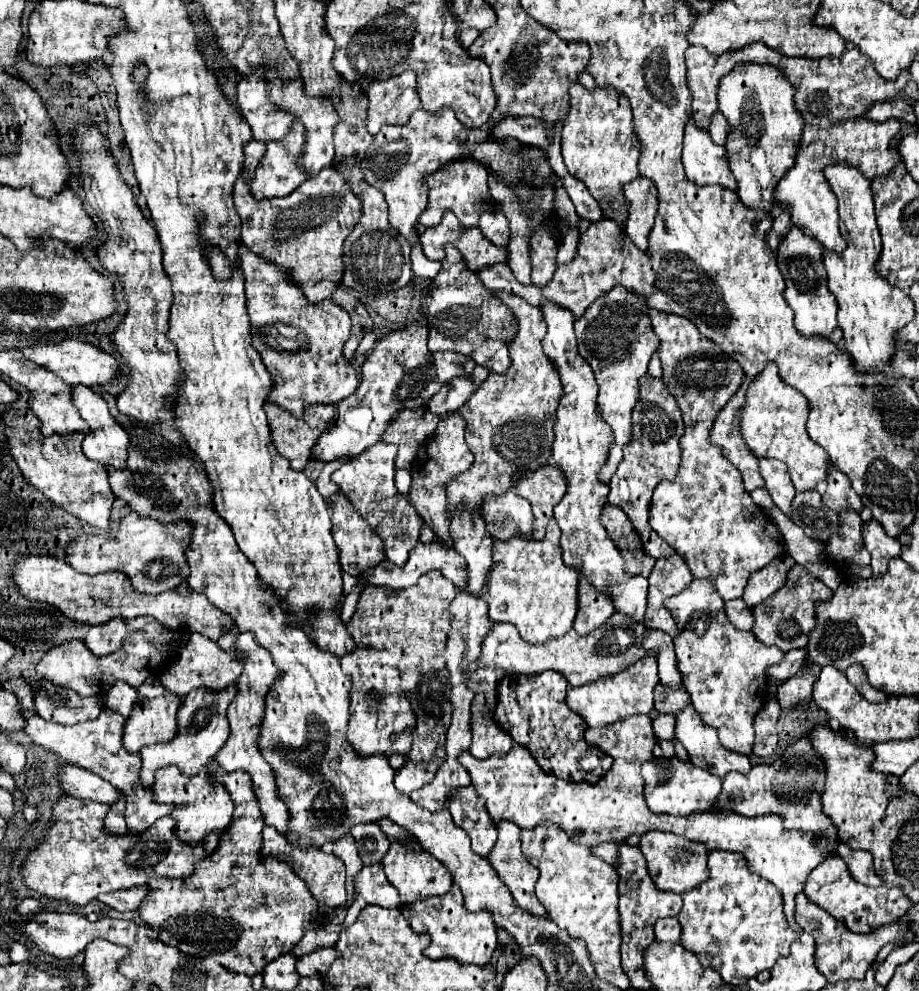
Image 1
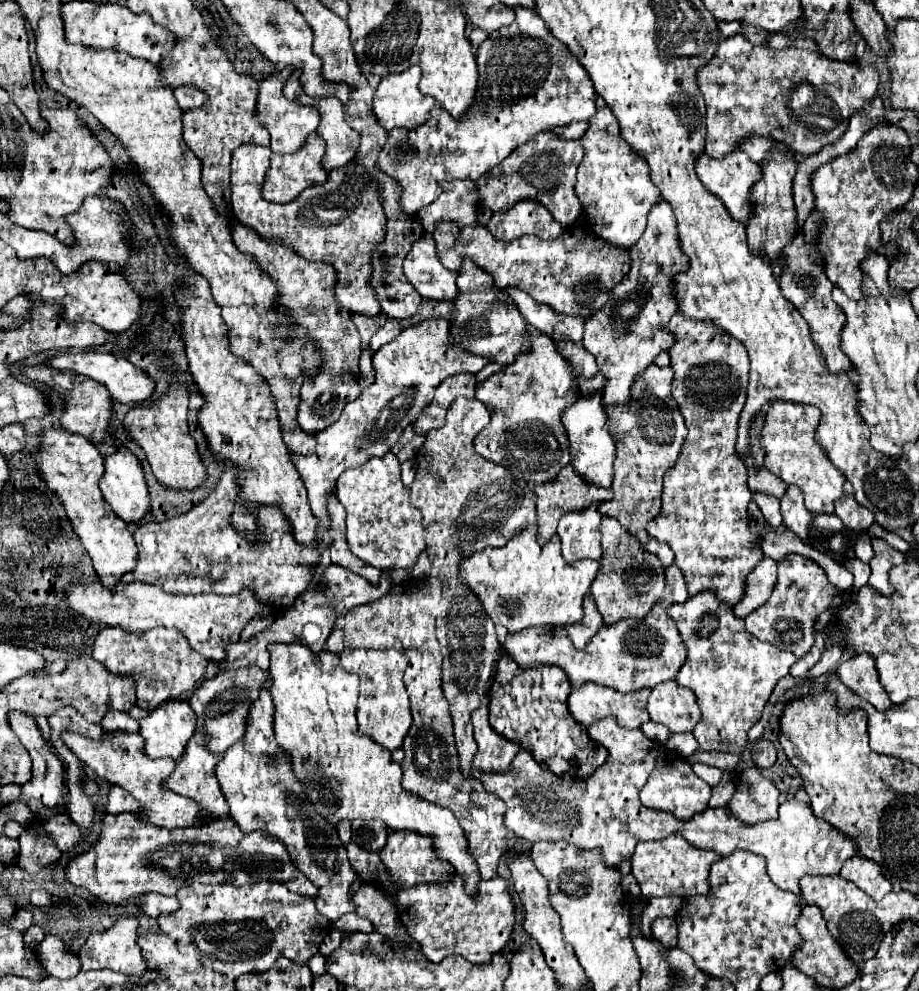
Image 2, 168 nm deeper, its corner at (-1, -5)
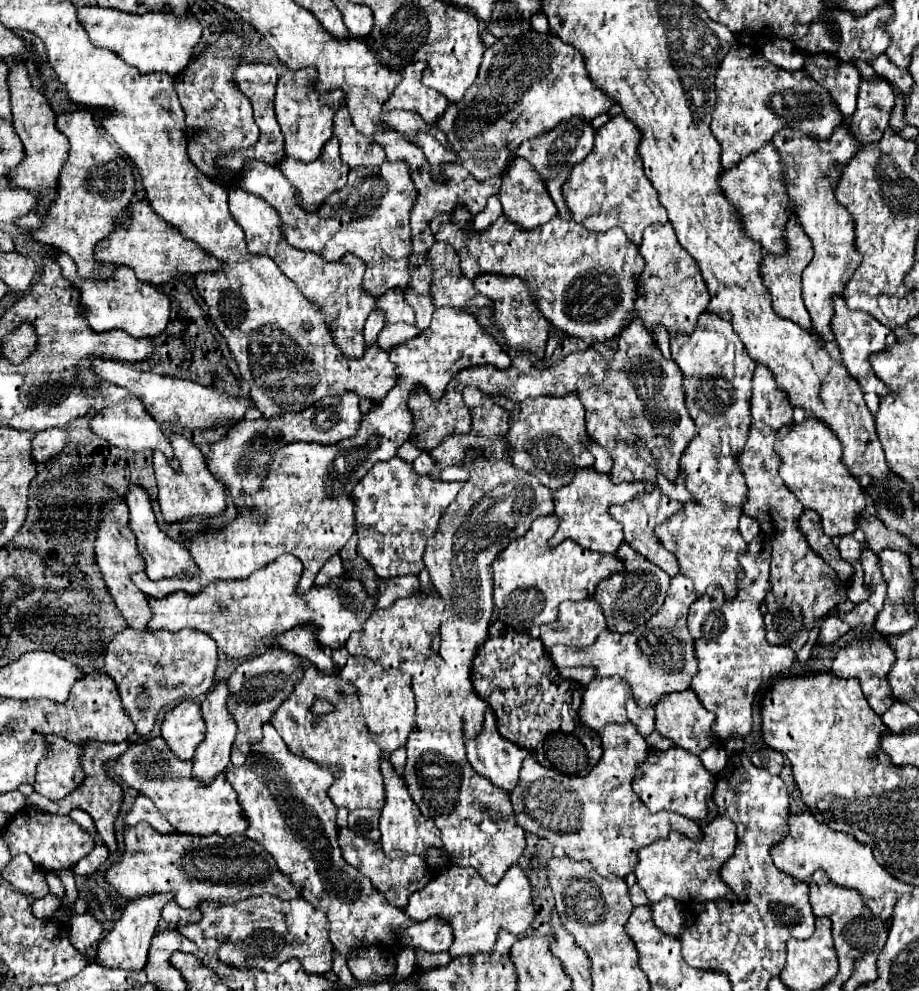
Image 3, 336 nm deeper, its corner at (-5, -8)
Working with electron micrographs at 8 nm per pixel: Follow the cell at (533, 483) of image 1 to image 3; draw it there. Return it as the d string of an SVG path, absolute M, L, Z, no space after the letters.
M578 468L576 478L554 492L554 516L558 518L558 530L550 538L550 546L560 544L564 538L572 538L584 548L596 550L596 552L614 552L618 544L622 542L622 526L610 518L608 508L612 504L624 504L630 498L636 498L644 490L650 490L648 484L614 484L608 476L596 474L592 468Z

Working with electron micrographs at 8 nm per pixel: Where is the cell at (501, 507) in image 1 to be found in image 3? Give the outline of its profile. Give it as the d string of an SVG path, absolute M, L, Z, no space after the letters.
M464 388L464 404L472 416L472 428L468 434L452 434L444 438L434 450L428 452L434 462L430 478L438 480L444 468L460 466L468 450L478 448L482 452L470 464L470 478L460 490L458 498L442 512L438 530L426 544L424 564L436 592L446 602L440 624L440 656L450 670L450 692L454 698L454 708L458 708L464 722L464 742L468 742L480 732L484 710L488 706L476 694L470 678L478 646L486 642L494 616L490 564L498 552L504 550L512 540L520 538L536 518L552 514L554 504L550 490L542 486L538 478L532 478L530 474L524 474L524 470L516 470L512 466L508 444L504 442L504 434L508 432L508 412L496 406L486 392L474 388Z

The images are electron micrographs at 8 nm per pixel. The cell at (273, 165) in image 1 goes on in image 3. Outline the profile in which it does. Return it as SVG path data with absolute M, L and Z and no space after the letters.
M336 138L328 140L322 154L314 160L314 162L300 162L300 160L294 160L294 158L284 158L278 168L282 170L282 174L290 180L290 184L296 188L296 192L300 194L300 200L298 200L298 206L302 210L316 210L316 206L320 206L320 202L324 202L324 198L340 188L344 188L346 184L346 174L350 170L350 166L344 166L344 162L340 162L340 154L338 154L338 142Z

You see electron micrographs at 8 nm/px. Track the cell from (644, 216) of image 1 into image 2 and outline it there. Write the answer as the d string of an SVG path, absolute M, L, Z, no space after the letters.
M666 201L652 207L648 213L648 227L640 241L630 247L630 255L630 273L614 287L610 301L586 319L582 339L584 349L596 357L598 371L606 377L604 407L628 405L630 385L636 375L642 373L660 351L668 351L676 341L674 335L666 331L666 325L678 311L676 275L688 271L688 257L678 243L676 217Z

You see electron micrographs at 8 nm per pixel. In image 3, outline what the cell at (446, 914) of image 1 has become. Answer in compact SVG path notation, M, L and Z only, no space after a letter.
M518 864L510 866L498 884L488 884L474 868L448 866L422 890L416 890L404 910L410 918L424 922L432 916L444 918L454 934L454 942L448 948L452 958L462 954L490 954L496 946L498 932L504 928L514 936L522 936L534 920L534 906L530 894L530 882Z

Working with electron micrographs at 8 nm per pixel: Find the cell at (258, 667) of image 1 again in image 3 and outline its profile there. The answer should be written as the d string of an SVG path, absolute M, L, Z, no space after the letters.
M264 724L264 738L262 738L262 742L256 742L256 744L252 746L252 750L248 752L248 758L246 758L246 762L244 762L242 766L238 766L238 768L236 768L236 766L228 766L228 768L226 768L226 780L232 784L232 788L234 788L236 794L238 794L238 804L240 804L240 808L242 808L242 812L244 812L246 822L248 822L246 836L252 838L252 840L256 840L258 844L262 844L262 846L274 856L274 860L276 860L276 864L280 866L280 870L282 870L284 874L288 874L294 884L298 884L298 886L304 888L304 890L302 890L302 898L308 900L310 904L314 904L318 910L322 910L322 912L328 916L328 920L332 922L332 926L330 926L330 940L332 940L332 944L334 944L336 950L340 950L344 956L352 950L352 946L360 946L360 944L374 944L374 946L376 946L376 944L384 944L384 946L414 948L414 950L416 950L416 948L422 948L422 950L426 950L426 952L444 952L444 950L448 950L448 946L452 944L452 930L448 930L448 922L440 922L440 918L428 918L426 922L416 922L416 920L408 918L406 912L402 912L402 910L398 910L398 908L394 908L394 906L390 906L390 904L386 902L386 898L372 886L370 878L366 878L364 874L360 874L354 866L350 866L350 864L344 860L342 850L340 850L340 844L338 844L336 806L332 806L332 800L326 796L326 790L328 790L328 786L332 784L332 774L326 772L322 766L316 766L312 760L306 760L306 758L300 758L300 756L292 754L292 752L288 750L288 746L284 744L284 740L280 738L280 734L274 730L272 724Z

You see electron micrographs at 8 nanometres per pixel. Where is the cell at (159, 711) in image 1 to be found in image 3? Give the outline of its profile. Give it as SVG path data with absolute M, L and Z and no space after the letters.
M184 700L166 712L162 720L162 738L180 760L190 760L196 746L204 740L204 720L200 706L192 700Z

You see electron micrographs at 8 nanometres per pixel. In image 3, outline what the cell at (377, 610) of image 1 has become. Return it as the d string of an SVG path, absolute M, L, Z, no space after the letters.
M416 592L410 598L396 600L386 610L374 610L370 618L364 622L364 628L358 632L352 632L346 650L350 656L368 656L382 668L405 668L410 672L414 696L416 696L416 726L408 738L406 750L408 760L404 766L404 782L408 786L408 792L412 800L418 804L420 812L434 820L434 824L442 832L442 842L452 858L452 864L456 866L472 866L480 872L480 876L488 884L500 882L504 872L516 864L516 860L522 856L526 848L526 836L520 826L514 822L512 804L508 798L508 792L494 786L480 774L472 770L472 766L466 760L464 750L464 738L462 738L462 722L454 714L454 705L450 696L452 695L452 682L450 682L450 670L439 653L432 652L432 640L438 634L438 626L442 620L444 602L438 594L424 594Z

